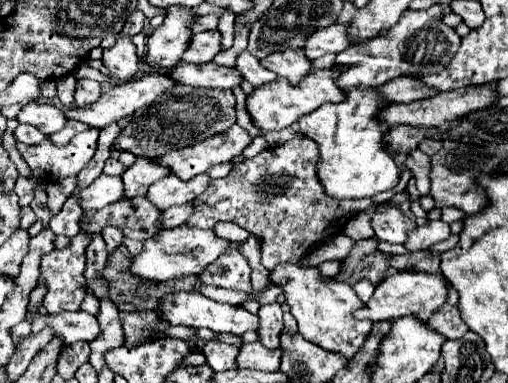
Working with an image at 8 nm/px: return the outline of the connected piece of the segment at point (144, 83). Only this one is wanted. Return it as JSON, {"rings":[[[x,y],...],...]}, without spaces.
{"rings":[[[151,71],[151,73],[145,73],[143,77],[135,79],[135,81],[125,81],[125,83],[119,83],[111,89],[107,89],[99,101],[95,101],[93,105],[85,107],[85,109],[79,109],[79,107],[73,107],[73,109],[65,109],[65,115],[69,119],[77,119],[77,121],[83,121],[87,125],[93,125],[97,129],[103,129],[105,125],[113,123],[113,121],[119,121],[131,113],[135,113],[137,109],[145,107],[145,105],[151,105],[157,101],[157,97],[161,97],[167,89],[173,89],[177,83],[171,81],[171,75],[169,73],[157,73],[157,71]]]}

